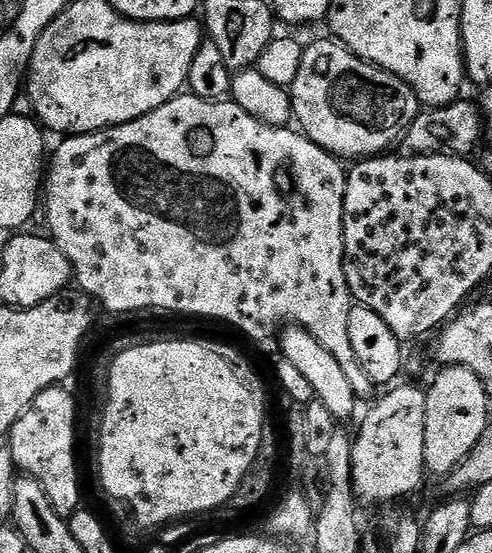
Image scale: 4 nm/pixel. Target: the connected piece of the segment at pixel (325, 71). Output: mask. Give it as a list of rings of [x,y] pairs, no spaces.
[[[328,39],[329,41],[317,41],[314,45],[311,43],[305,45],[305,54],[303,55],[303,63],[299,63],[299,75],[295,75],[295,83],[291,87],[291,96],[293,98],[293,116],[296,124],[299,126],[300,132],[315,142],[321,149],[327,150],[338,159],[346,159],[345,157],[353,157],[352,159],[368,159],[374,155],[381,155],[386,152],[385,149],[392,141],[400,142],[409,124],[417,118],[419,112],[419,102],[415,91],[407,83],[403,83],[403,79],[399,79],[395,75],[391,75],[385,69],[380,69],[378,65],[373,65],[369,61],[364,61],[362,57],[356,57],[351,50],[346,49],[340,41],[336,39]]]

